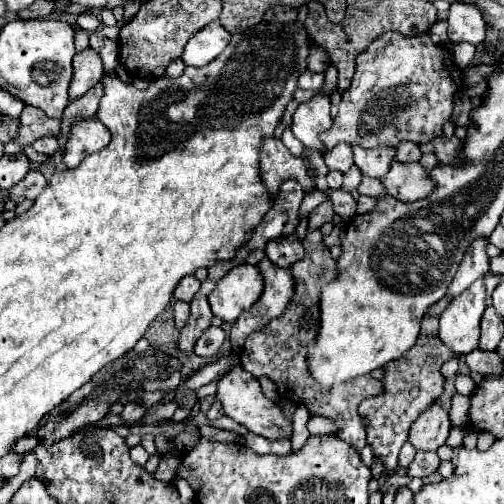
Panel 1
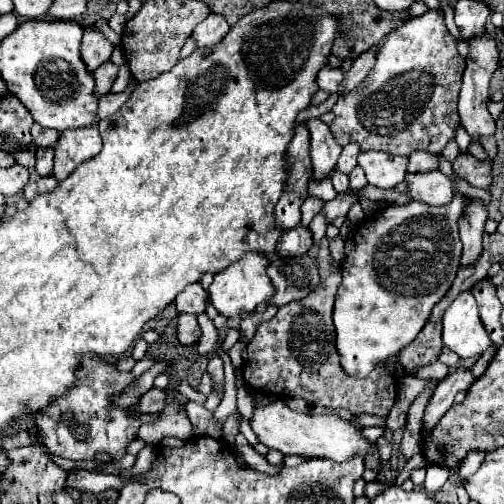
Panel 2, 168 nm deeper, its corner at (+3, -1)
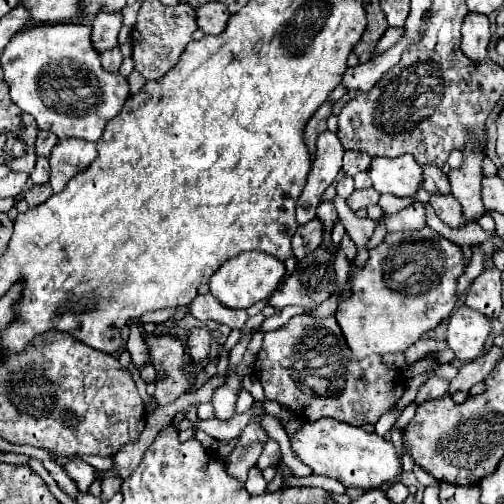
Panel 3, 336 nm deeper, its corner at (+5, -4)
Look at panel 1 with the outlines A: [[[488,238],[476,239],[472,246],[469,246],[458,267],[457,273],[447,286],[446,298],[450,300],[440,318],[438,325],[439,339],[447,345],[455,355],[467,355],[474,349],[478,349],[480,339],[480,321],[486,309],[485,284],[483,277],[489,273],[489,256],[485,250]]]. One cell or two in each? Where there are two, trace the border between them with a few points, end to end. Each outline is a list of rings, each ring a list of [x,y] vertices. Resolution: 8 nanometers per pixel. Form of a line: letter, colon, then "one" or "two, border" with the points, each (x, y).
A: two, border (482, 278), (477, 278), (464, 291), (450, 300)

